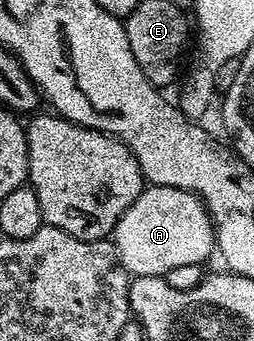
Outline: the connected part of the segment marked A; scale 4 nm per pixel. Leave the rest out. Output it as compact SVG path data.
M149 185L142 188L141 194L113 228L111 240L117 247L117 258L133 277L165 277L175 267L201 265L215 253L215 226L204 201L196 193L186 189L176 189L166 185Z

